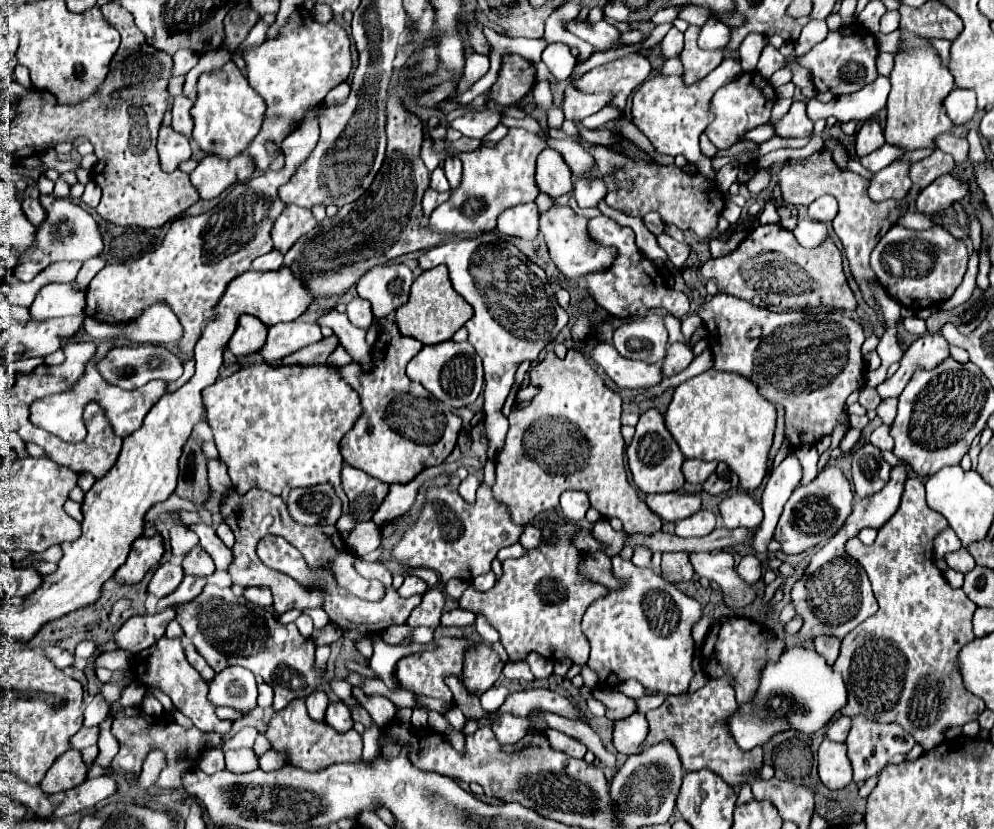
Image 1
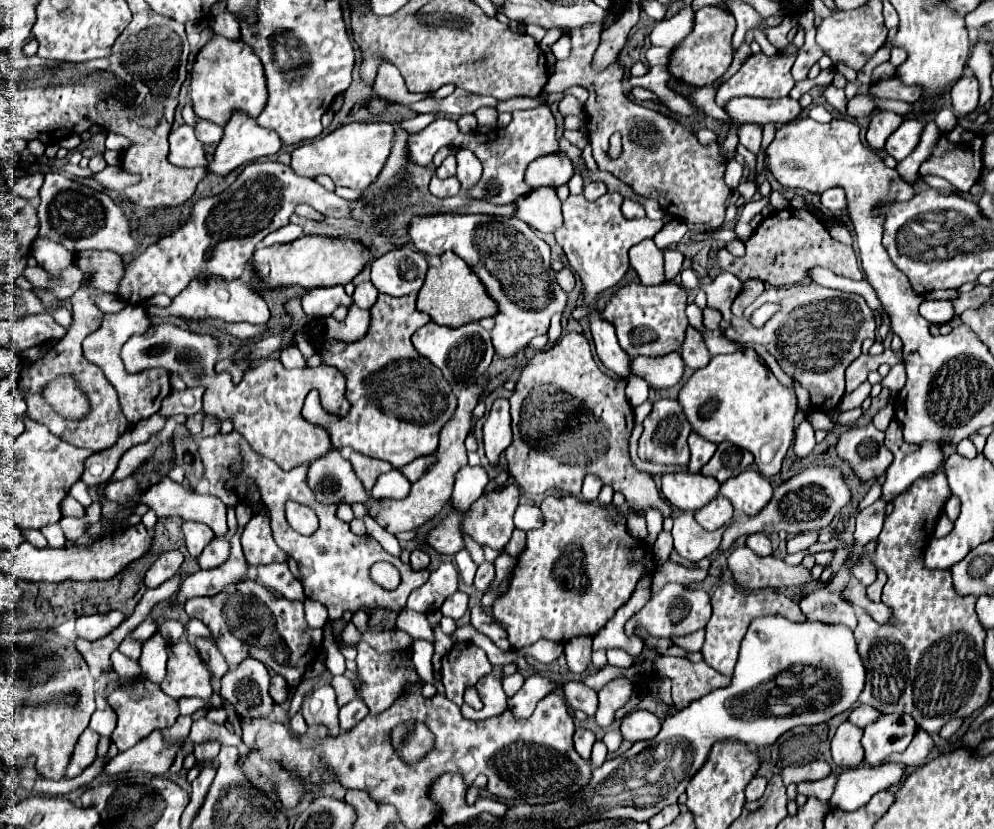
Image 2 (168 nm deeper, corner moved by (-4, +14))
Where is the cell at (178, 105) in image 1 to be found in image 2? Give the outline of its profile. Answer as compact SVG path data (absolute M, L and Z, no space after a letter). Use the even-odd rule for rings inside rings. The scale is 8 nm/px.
M200 121L196 125L196 137L206 145L218 144L223 136L223 127L212 125L208 121Z

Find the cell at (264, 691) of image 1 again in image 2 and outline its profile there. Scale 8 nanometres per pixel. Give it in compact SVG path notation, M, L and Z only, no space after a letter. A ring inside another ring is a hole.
M274 675L272 677L272 699L276 703L284 703L288 699L288 693L290 693L290 689L288 689L288 683L284 681L284 677Z

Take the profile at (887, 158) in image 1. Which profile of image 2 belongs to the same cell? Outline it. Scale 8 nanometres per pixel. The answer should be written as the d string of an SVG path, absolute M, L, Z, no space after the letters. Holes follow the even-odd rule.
M906 119L886 141L884 151L888 155L892 155L896 161L902 161L904 157L908 157L914 149L916 143L920 141L920 135L924 131L924 123L918 119Z

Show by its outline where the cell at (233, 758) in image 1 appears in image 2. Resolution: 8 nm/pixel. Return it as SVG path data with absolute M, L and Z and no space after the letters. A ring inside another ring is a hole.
M200 717L198 721L194 721L192 731L190 731L190 741L194 745L204 743L205 741L218 740L222 745L236 745L236 747L244 747L242 739L236 733L230 733L226 729L225 724L219 724L209 721L206 717Z

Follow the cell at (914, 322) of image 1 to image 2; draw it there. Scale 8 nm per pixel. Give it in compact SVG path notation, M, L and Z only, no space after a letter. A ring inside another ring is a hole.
M940 299L940 301L924 301L920 305L920 315L932 325L944 325L944 323L950 323L956 313L954 313L952 301Z

